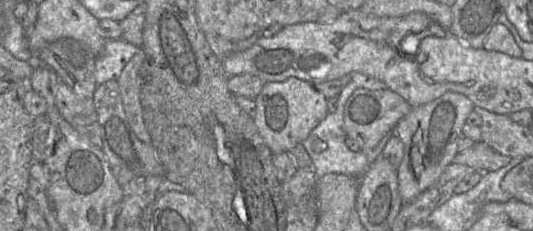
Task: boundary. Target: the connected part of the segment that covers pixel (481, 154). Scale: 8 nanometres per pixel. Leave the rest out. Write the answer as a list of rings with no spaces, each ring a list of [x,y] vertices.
[[[479,141],[470,148],[458,152],[453,163],[468,165],[479,172],[489,172],[506,166],[511,159],[510,156],[503,155],[483,141]]]

